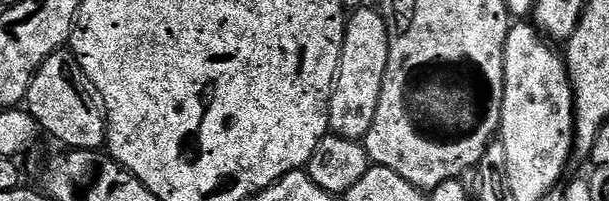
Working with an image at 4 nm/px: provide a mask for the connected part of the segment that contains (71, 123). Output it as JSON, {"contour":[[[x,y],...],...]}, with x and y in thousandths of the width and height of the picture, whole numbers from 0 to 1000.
{"contour":[[[118,259],[87,264],[64,333],[38,507],[39,537],[61,597],[69,667],[89,682],[108,746],[164,746],[176,701],[172,527],[159,443],[120,289]]]}

